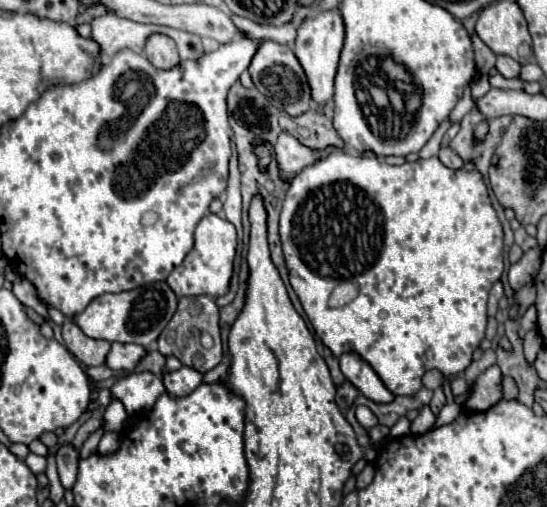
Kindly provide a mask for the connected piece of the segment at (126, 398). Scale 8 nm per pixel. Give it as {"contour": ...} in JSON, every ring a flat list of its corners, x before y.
{"contour":[[135,372,115,382,111,388,113,398,119,398,129,414,141,414,149,412,153,408,157,396,165,392,161,376,155,376,153,372]]}

